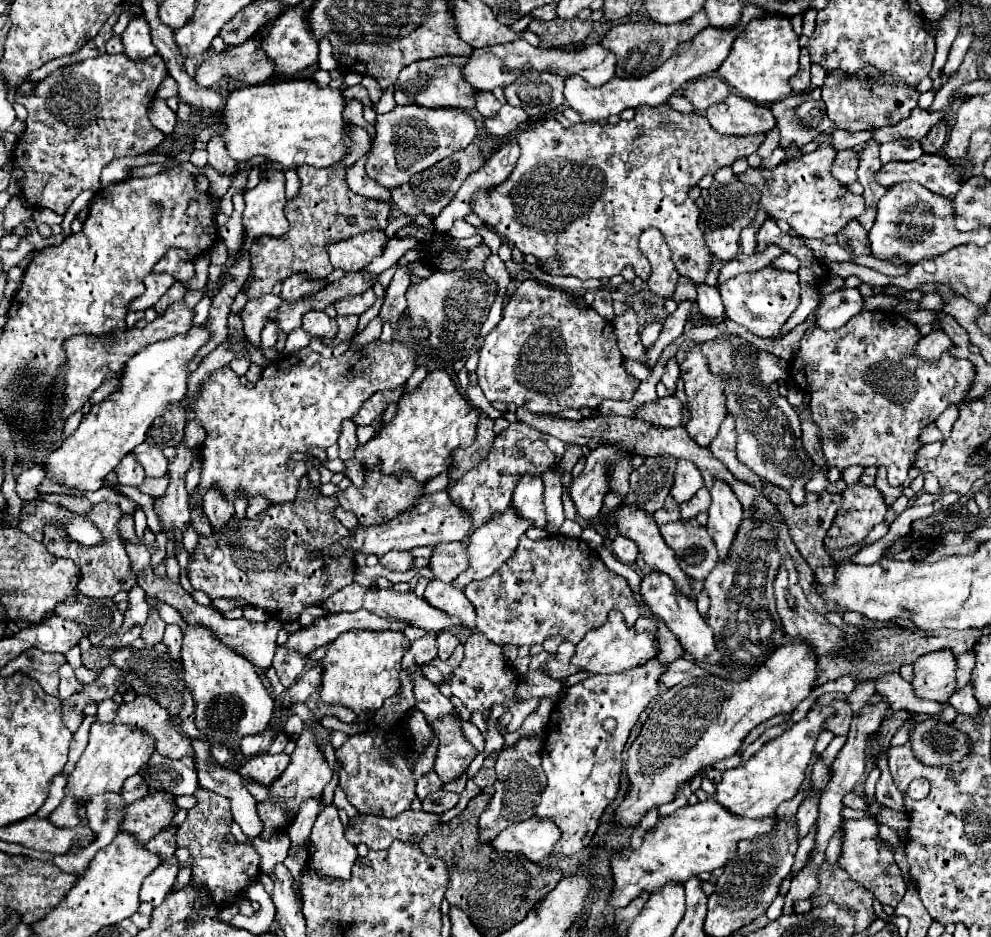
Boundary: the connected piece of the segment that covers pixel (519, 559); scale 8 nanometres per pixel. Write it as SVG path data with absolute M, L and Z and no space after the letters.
M520 536L514 554L484 580L464 586L466 598L476 608L476 628L494 644L542 644L546 636L564 636L568 642L578 640L592 628L600 628L608 612L618 608L626 624L638 620L638 604L626 578L610 572L584 540L566 536L548 536L530 540Z

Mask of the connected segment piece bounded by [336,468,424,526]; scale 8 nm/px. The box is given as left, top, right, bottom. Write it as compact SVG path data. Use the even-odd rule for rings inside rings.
M372 468L372 472L364 472L364 480L366 482L362 488L348 486L346 490L340 490L336 494L340 506L356 514L360 526L374 526L374 524L384 524L388 520L394 520L400 512L406 512L424 494L424 484L416 484L416 480L412 480L410 476L404 476L400 480L396 476L384 476L378 468Z

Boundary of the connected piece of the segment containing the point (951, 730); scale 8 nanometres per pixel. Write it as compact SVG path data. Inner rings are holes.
M938 716L918 722L910 734L910 744L914 756L930 766L954 764L970 752L968 736L958 732L952 724L942 722Z

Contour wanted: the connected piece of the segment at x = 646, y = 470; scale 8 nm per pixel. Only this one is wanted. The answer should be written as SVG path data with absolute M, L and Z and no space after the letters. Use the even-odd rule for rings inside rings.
M674 456L646 458L644 466L630 474L630 492L626 506L640 506L648 514L654 514L664 506L664 498L672 488L672 472L676 466Z

